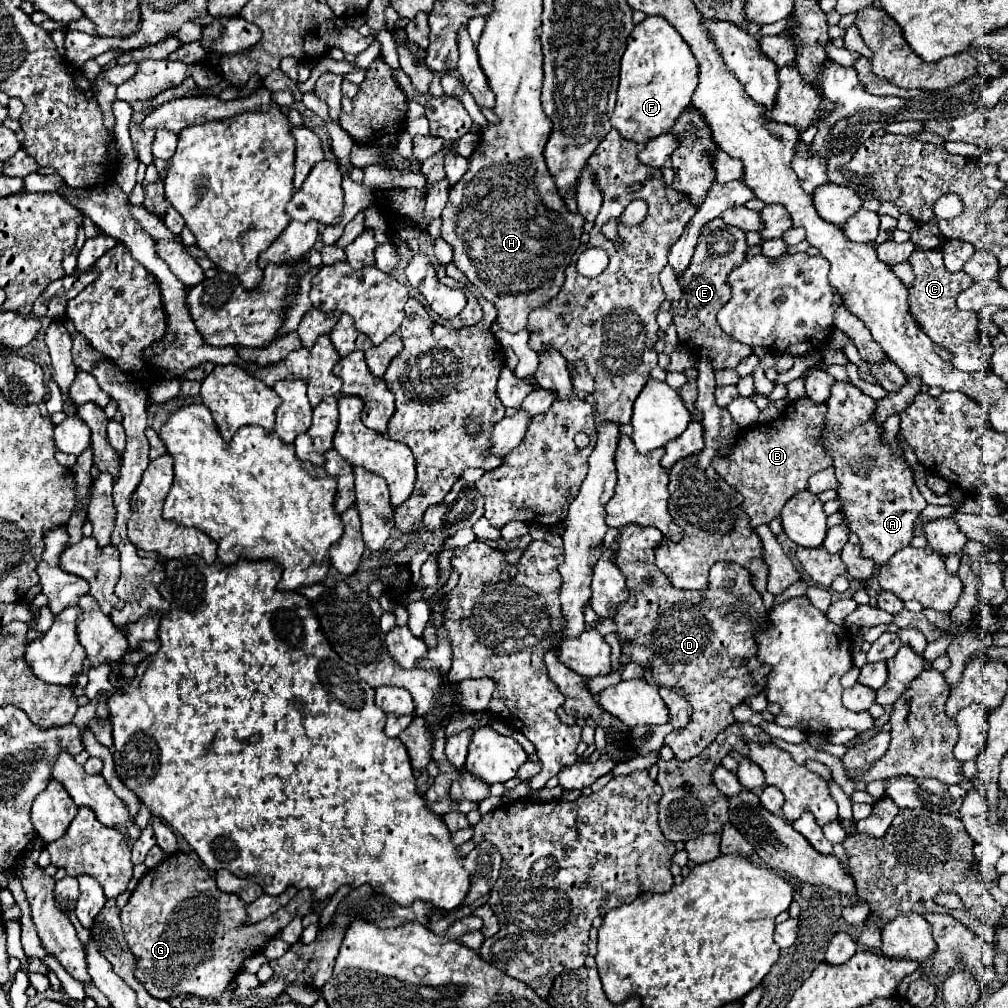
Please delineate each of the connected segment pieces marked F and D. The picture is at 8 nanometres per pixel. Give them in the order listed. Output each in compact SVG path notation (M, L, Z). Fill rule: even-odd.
M646 17L632 29L628 37L628 47L622 55L618 101L610 119L612 127L618 129L620 135L626 139L646 143L648 139L666 133L674 125L678 115L692 103L692 93L696 85L698 85L698 63L690 47L684 43L684 39L680 39L680 33L672 29L664 17Z
M626 525L616 539L616 565L626 577L630 597L616 607L612 621L622 645L622 653L644 667L644 679L656 687L678 691L694 709L684 729L672 731L664 743L672 747L676 759L688 761L700 755L720 731L734 723L732 707L764 689L768 665L754 659L754 631L764 625L766 607L760 593L756 603L742 603L740 595L752 593L750 573L736 563L716 563L710 569L706 589L686 591L670 585L666 575L654 565L654 545L664 535L652 527Z

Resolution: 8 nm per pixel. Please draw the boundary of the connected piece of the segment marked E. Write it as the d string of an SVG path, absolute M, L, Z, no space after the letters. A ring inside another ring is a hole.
M714 219L708 225L702 227L700 239L696 243L696 251L692 257L692 263L686 271L680 273L680 287L682 297L678 301L672 301L672 323L676 325L680 345L690 349L694 357L708 357L714 369L734 369L738 353L752 351L748 345L742 345L736 341L736 353L732 353L730 343L732 337L728 337L716 323L716 313L728 303L730 299L730 285L728 285L728 273L746 259L746 237L744 231L738 227L726 225L722 219Z

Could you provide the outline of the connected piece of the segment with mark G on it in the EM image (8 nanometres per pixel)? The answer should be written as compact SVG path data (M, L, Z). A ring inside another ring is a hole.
M178 851L166 857L154 869L148 869L148 873L138 881L136 889L132 891L126 907L120 913L120 919L128 945L138 961L136 979L148 989L152 997L168 1001L176 995L190 993L200 999L220 999L220 995L230 985L230 981L242 971L246 959L250 959L256 953L262 953L266 943L274 939L296 915L304 917L312 911L314 911L312 891L300 889L298 895L292 897L286 907L278 909L268 919L258 923L248 923L246 905L240 899L240 895L228 895L218 891L214 877L190 855Z

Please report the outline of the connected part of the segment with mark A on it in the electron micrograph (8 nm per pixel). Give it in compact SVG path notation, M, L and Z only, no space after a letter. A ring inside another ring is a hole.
M834 381L832 395L828 399L826 427L822 431L822 445L834 457L836 479L840 481L838 497L844 501L844 513L848 517L852 531L860 537L862 555L872 557L874 563L881 567L898 549L902 549L910 543L910 539L914 537L916 517L926 507L926 501L920 495L918 487L914 485L914 475L908 469L908 463L904 463L902 457L896 457L886 445L880 445L882 427L878 427L876 423L870 421L870 413L874 411L874 407L876 407L876 401L872 397L864 395L858 387L846 383L846 381ZM828 431L832 431L830 439L826 437Z

